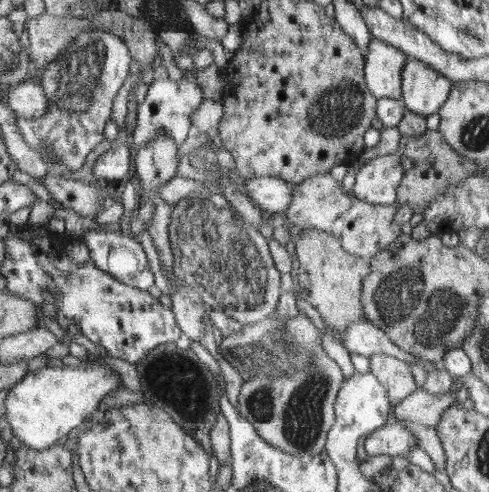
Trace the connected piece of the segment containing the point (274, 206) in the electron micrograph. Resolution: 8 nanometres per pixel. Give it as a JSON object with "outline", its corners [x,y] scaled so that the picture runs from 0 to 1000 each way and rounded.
{"outline":[[[524,360],[507,364],[503,378],[515,407],[552,437],[589,431],[599,419],[607,378],[581,362]]]}

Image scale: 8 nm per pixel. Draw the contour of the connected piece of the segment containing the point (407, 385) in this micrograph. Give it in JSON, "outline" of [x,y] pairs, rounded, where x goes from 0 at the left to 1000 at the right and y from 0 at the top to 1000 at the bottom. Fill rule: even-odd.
{"outline":[[[781,717],[763,720],[757,734],[761,760],[789,789],[800,829],[849,799],[851,768],[834,738]]]}

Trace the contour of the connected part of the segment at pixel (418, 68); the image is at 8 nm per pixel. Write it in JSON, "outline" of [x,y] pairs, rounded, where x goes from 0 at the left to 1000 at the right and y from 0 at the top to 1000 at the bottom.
{"outline":[[[832,118],[824,142],[822,203],[830,222],[863,232],[898,228],[922,195],[922,161],[851,118]]]}

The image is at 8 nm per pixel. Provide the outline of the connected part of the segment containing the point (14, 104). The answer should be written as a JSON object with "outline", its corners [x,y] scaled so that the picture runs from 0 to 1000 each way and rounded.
{"outline":[[[53,163],[22,179],[14,207],[47,240],[67,244],[104,224],[104,193],[80,163]]]}

